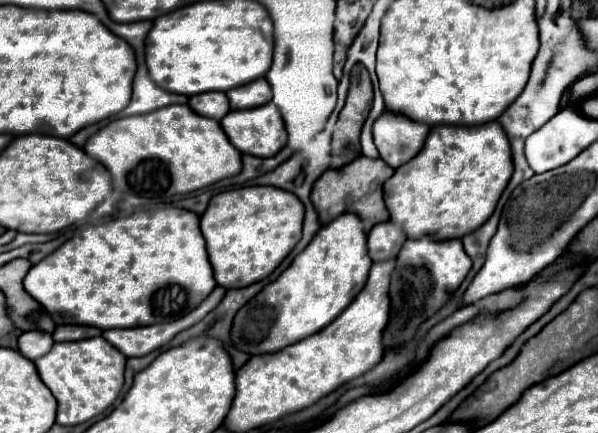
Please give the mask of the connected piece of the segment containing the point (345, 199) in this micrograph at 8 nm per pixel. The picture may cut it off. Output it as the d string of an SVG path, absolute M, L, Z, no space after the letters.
M366 156L356 158L354 162L346 164L344 168L338 170L326 170L312 188L312 204L318 212L320 218L320 226L330 224L336 216L344 214L344 212L352 212L362 220L362 228L368 234L372 230L372 226L380 224L380 222L388 222L388 214L386 214L386 206L384 206L384 198L382 198L382 184L386 182L386 178L390 178L394 170L390 166L386 166L386 162L372 160Z

